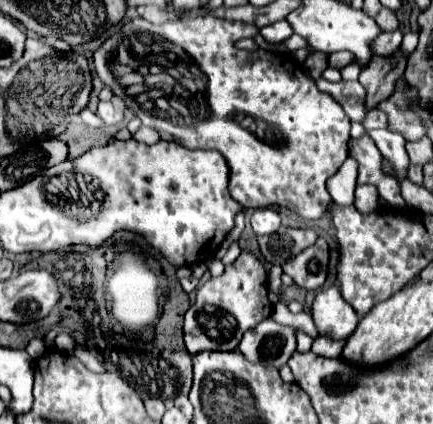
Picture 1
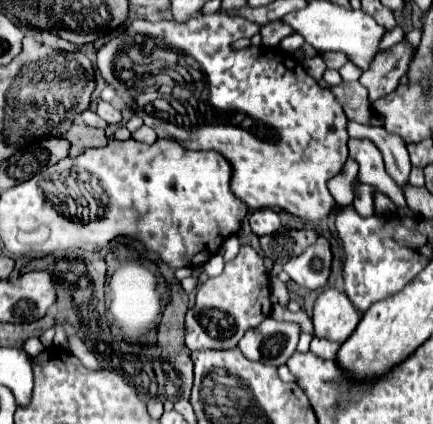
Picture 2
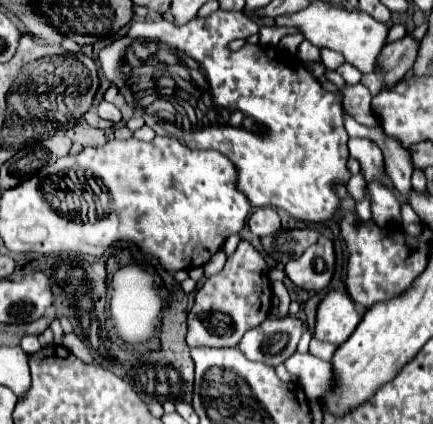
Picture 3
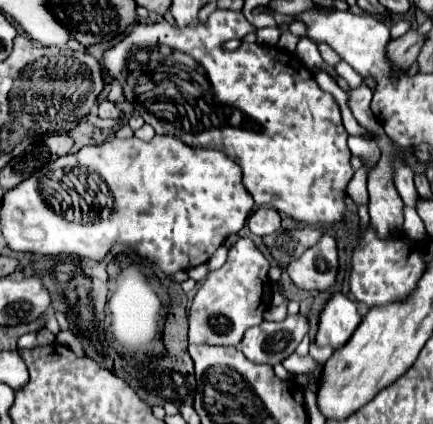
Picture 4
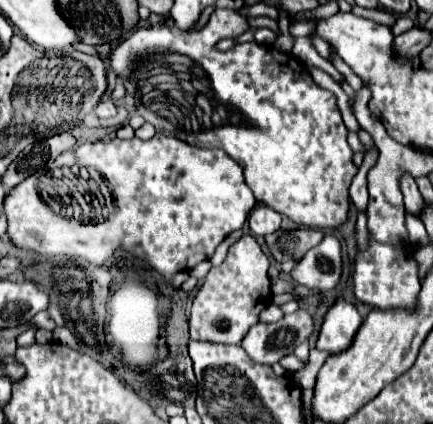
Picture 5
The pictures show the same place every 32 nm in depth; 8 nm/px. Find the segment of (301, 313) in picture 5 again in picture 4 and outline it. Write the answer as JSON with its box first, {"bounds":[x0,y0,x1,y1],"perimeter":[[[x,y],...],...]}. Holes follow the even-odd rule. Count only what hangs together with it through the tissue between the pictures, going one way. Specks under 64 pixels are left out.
{"bounds":[240,312,310,364],"perimeter":[[[302,312],[286,316],[282,322],[262,322],[250,328],[240,342],[240,350],[260,364],[278,364],[290,356],[310,332],[310,320]]]}

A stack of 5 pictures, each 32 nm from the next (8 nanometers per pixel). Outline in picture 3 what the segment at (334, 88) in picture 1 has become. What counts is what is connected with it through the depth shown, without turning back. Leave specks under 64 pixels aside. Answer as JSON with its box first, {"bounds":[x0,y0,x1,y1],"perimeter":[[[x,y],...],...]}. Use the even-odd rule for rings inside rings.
{"bounds":[342,84,380,128],"perimeter":[[[364,84],[346,86],[346,88],[342,88],[342,94],[344,94],[344,106],[354,116],[356,122],[360,122],[360,124],[364,124],[368,128],[380,126],[378,118],[372,114],[372,108],[370,108],[372,94]]]}

